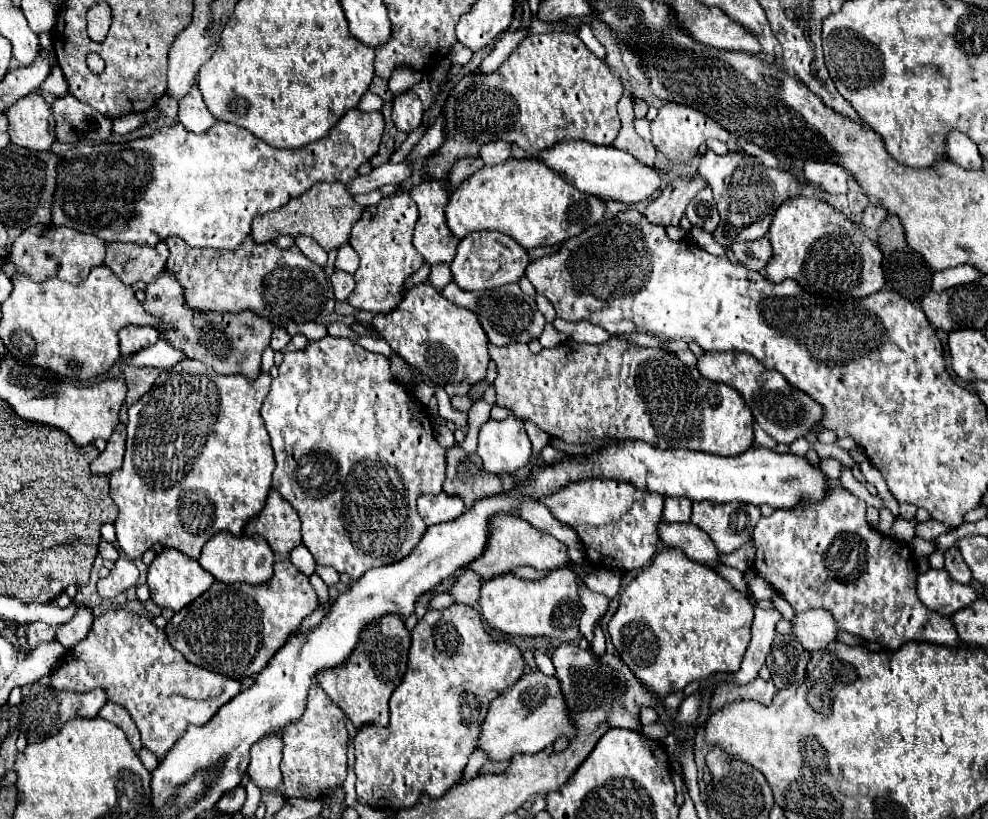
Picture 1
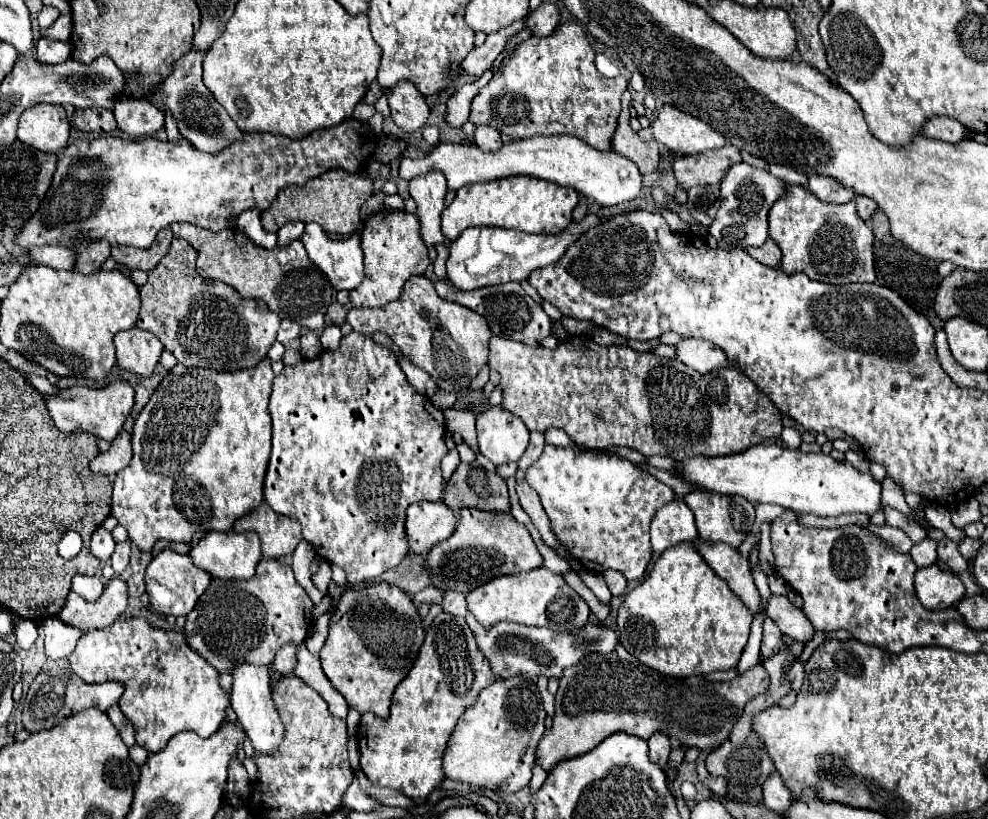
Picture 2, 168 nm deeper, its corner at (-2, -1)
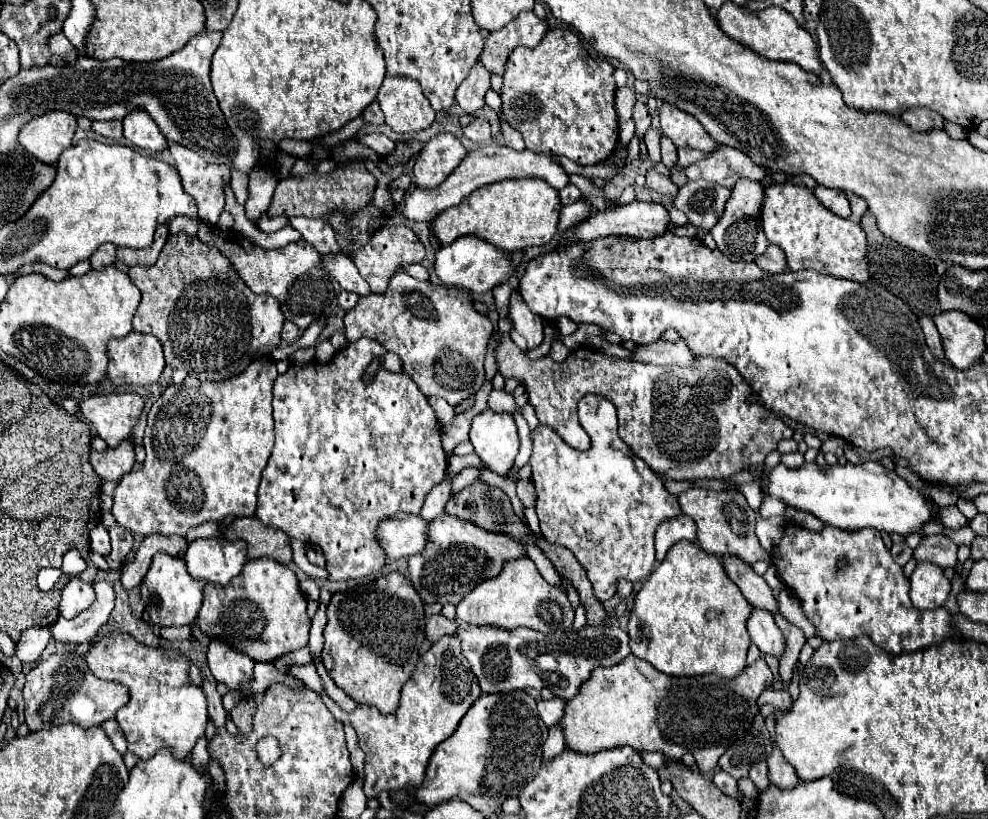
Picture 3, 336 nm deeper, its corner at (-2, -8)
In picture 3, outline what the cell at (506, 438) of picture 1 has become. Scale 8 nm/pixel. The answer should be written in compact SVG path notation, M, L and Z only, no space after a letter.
M485 410L481 414L477 414L471 422L471 432L469 432L469 440L471 444L475 446L475 452L477 456L489 466L489 470L505 476L511 466L513 466L513 460L519 452L519 434L517 434L517 426L515 426L515 420L509 412L493 412L493 410Z

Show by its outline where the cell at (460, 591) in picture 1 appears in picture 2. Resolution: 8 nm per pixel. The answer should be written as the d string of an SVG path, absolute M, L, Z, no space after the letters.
M443 591L443 611L455 615L455 617L465 617L469 613L467 609L467 595L461 591Z

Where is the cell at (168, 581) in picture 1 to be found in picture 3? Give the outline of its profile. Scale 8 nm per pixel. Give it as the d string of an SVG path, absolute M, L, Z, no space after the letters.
M165 552L155 554L151 568L143 578L143 584L149 592L141 592L141 600L145 604L145 612L149 614L151 622L155 622L161 628L163 626L193 624L193 620L197 618L197 612L201 608L205 582L189 576L183 558L175 558L175 556L169 556Z

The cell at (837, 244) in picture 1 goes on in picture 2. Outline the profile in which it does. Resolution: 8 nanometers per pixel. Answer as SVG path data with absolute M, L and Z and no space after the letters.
M791 185L769 211L769 237L783 253L781 271L787 275L805 273L809 279L829 285L875 281L875 235L857 215L853 201L843 205L823 203L809 189Z

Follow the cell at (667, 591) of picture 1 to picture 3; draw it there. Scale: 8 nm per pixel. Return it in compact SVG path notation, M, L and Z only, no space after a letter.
M681 540L669 550L665 560L649 574L641 590L635 594L635 604L629 614L631 652L669 676L717 674L733 678L745 668L745 656L751 644L747 632L747 618L751 616L751 610L751 602L747 602L741 590L729 580L719 556L705 552L695 542Z

